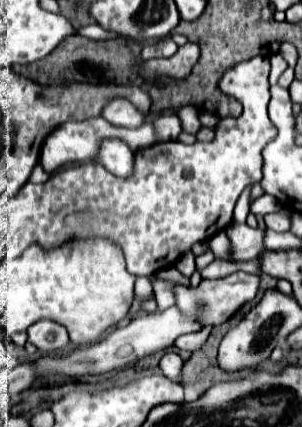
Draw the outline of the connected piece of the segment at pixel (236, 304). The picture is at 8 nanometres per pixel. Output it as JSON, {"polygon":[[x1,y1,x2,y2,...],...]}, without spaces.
{"polygon":[[234,272,234,274,230,274,226,278,218,278,218,280,202,280,196,290,186,288,186,286,178,286,176,288,176,306,180,310,184,310,186,314,190,314,190,312,194,312,196,302,204,302,206,310,202,314,202,322,210,324,210,326,218,326,218,324,226,322,244,302,256,298,258,286,260,286,260,276,258,274]]}

